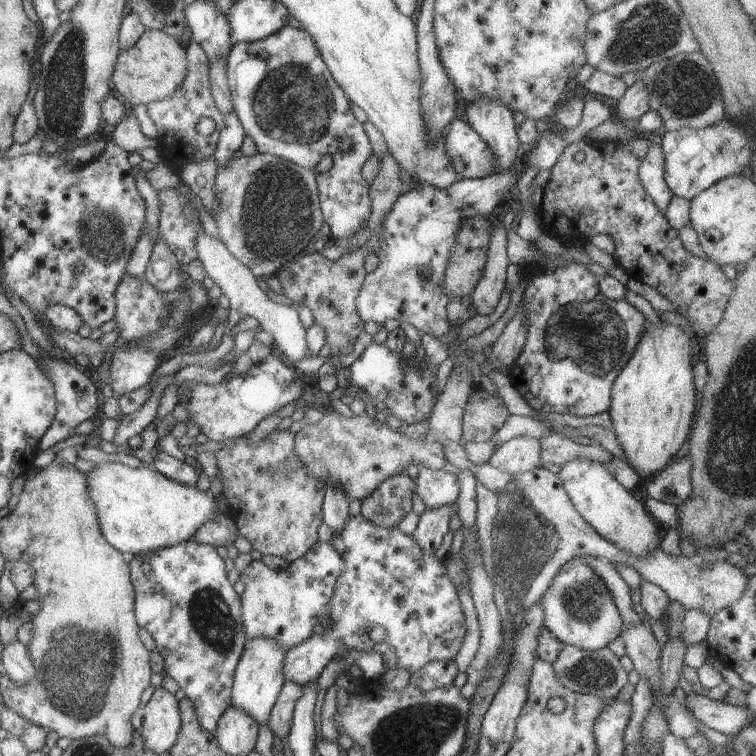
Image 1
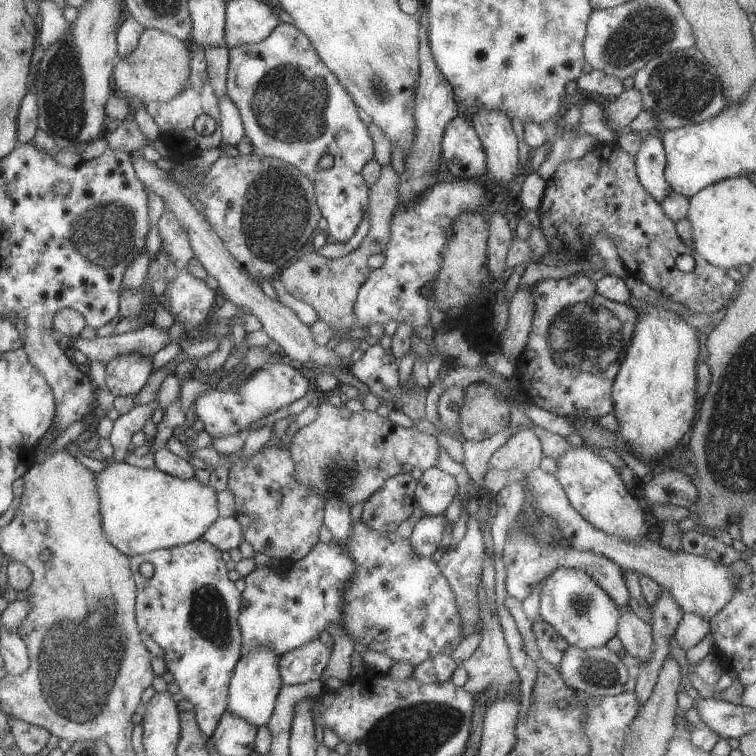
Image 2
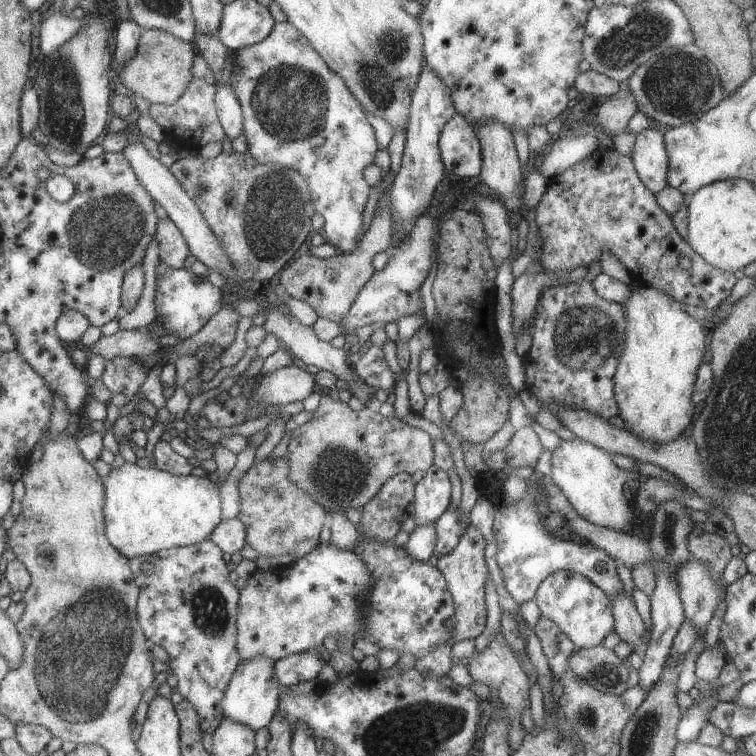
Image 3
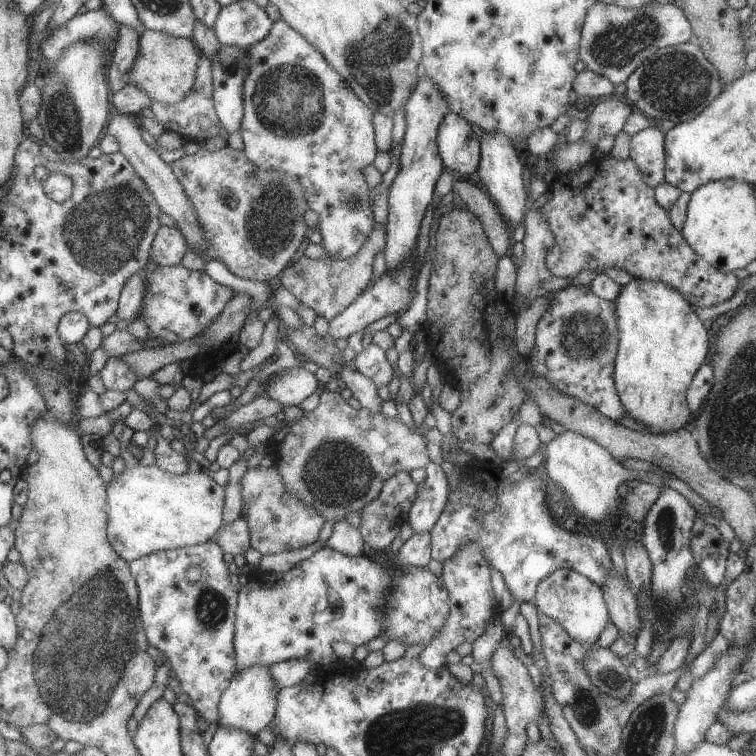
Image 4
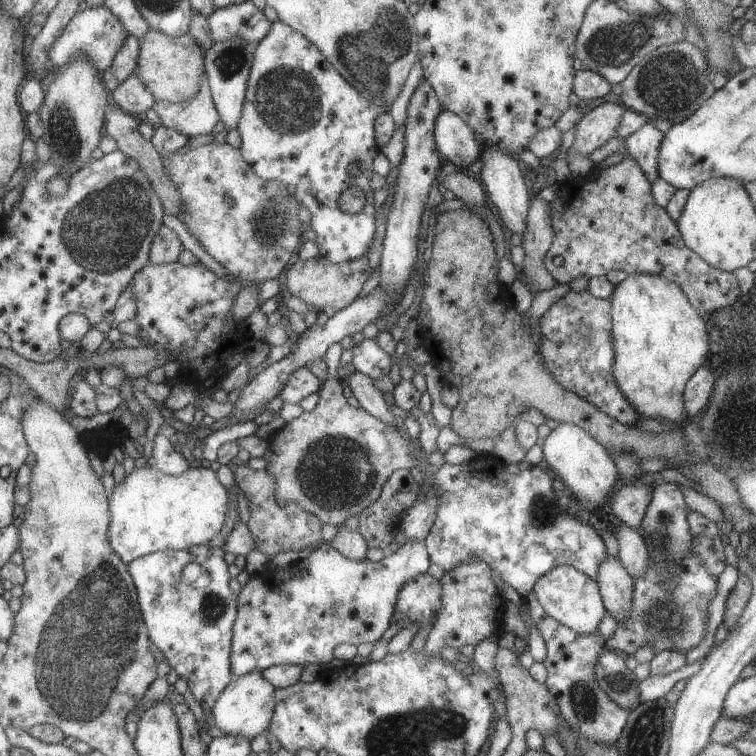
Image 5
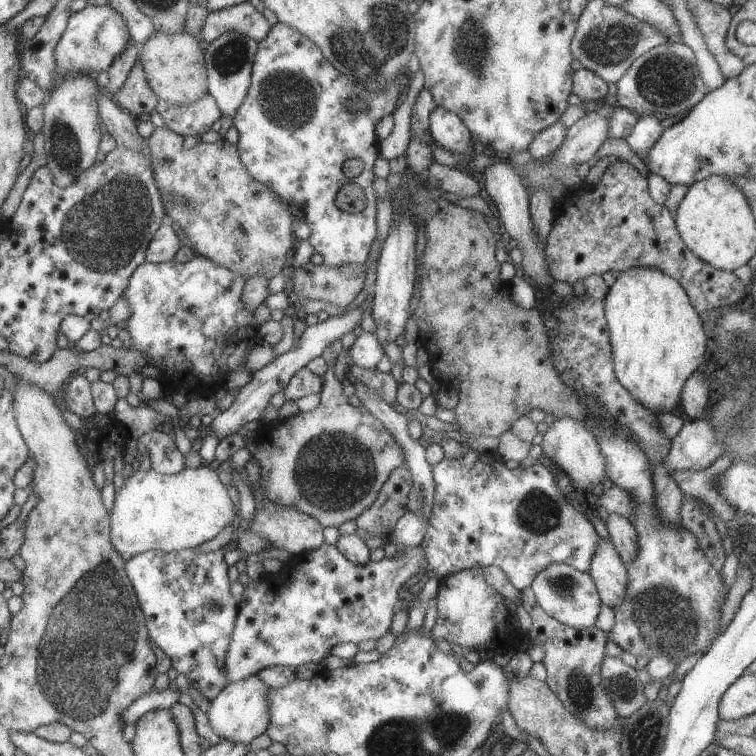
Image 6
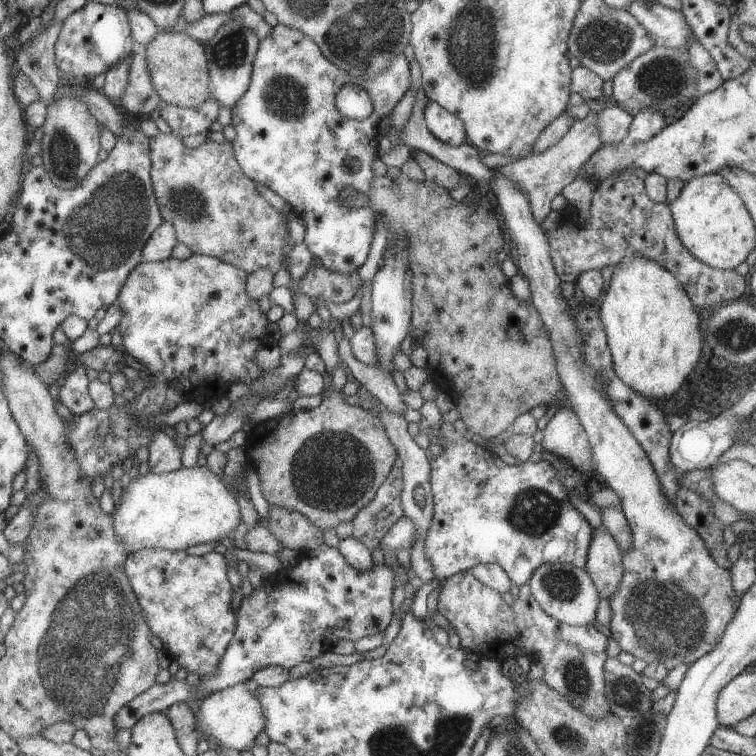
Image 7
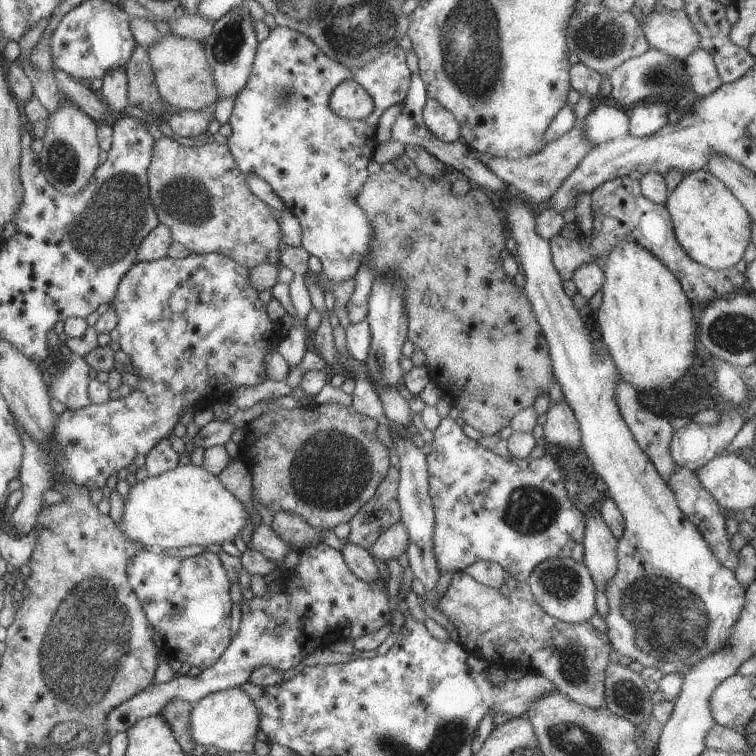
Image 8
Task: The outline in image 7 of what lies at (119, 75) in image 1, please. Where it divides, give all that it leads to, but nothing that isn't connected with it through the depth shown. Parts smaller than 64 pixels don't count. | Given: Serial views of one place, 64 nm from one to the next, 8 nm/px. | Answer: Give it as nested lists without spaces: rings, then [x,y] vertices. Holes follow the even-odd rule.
[[[165,30],[157,32],[144,47],[146,69],[161,101],[178,107],[196,107],[211,97],[204,45],[198,40],[185,32]]]

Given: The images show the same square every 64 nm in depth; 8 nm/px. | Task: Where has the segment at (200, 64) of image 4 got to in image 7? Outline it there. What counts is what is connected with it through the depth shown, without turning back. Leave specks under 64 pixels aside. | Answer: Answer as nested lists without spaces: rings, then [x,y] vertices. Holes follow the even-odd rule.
[[[213,97],[206,98],[196,107],[178,107],[160,100],[154,115],[160,116],[165,120],[170,128],[170,132],[181,139],[189,134],[206,134],[209,130],[209,125],[215,122],[215,118],[217,118],[219,106],[220,104]]]

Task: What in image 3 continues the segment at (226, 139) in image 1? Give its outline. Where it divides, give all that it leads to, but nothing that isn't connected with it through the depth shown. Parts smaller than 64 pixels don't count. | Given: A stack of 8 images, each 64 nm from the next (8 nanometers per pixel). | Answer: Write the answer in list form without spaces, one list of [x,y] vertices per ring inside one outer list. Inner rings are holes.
[[[228,50],[223,70],[219,75],[215,75],[216,91],[214,92],[217,118],[224,130],[224,136],[227,136],[229,140],[242,134],[242,110],[229,83],[232,58],[232,52]]]

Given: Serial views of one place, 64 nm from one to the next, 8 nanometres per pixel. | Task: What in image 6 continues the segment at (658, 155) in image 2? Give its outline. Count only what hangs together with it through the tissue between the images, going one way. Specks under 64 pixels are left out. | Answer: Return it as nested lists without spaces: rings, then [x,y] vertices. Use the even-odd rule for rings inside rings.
[[[643,115],[638,117],[631,134],[626,136],[625,141],[636,156],[643,161],[646,158],[647,151],[661,136],[662,132],[663,128],[656,117]]]

